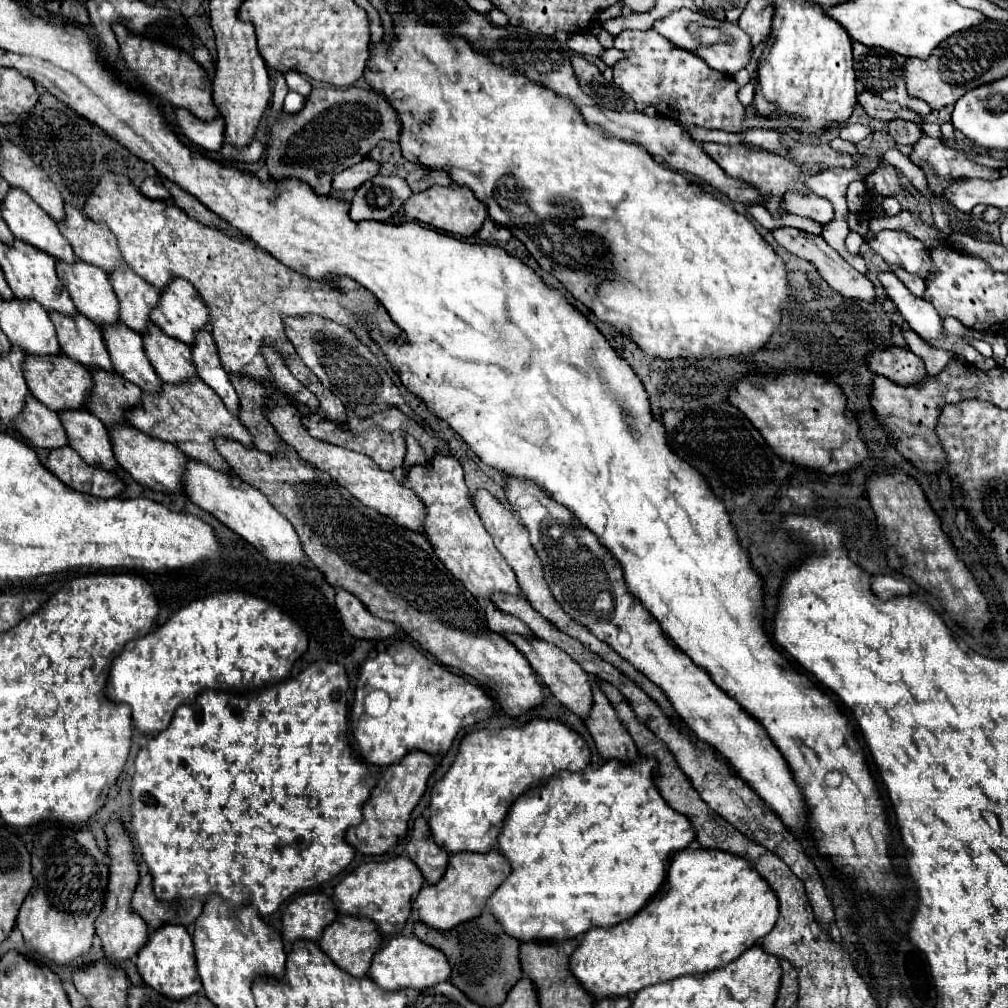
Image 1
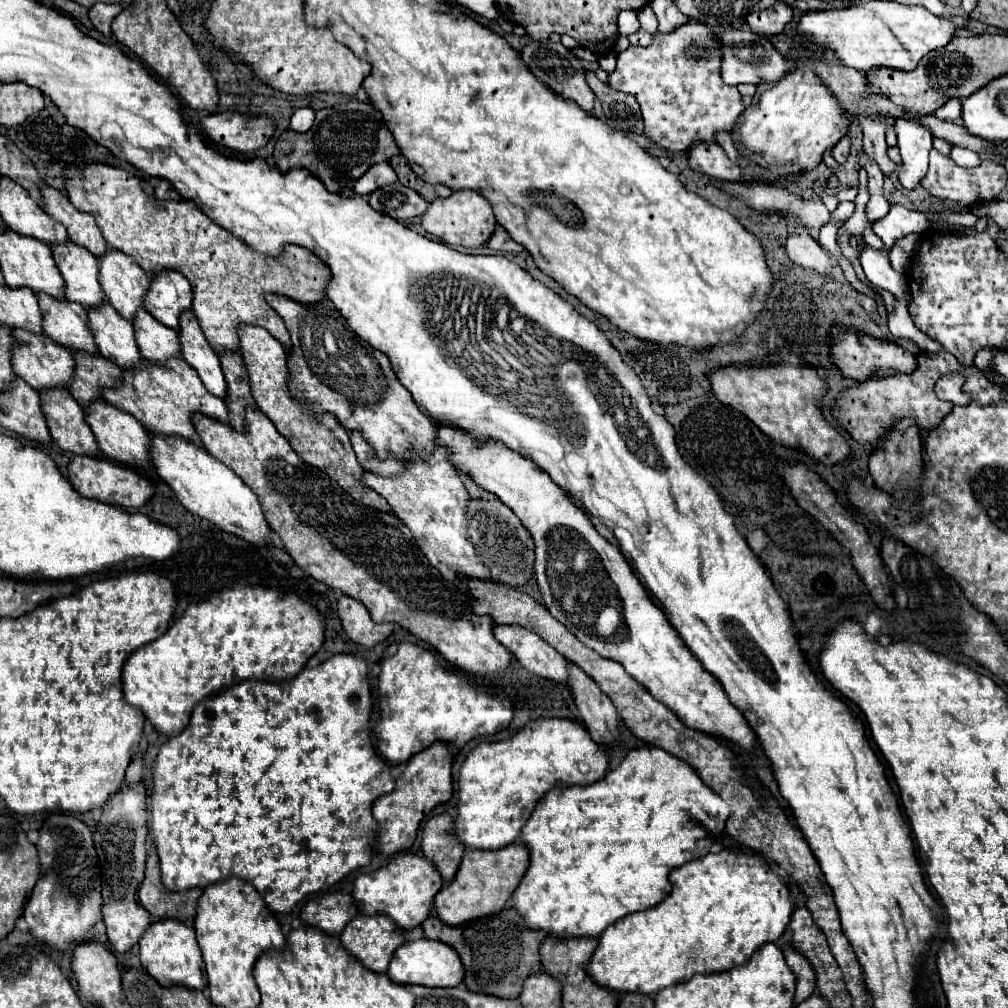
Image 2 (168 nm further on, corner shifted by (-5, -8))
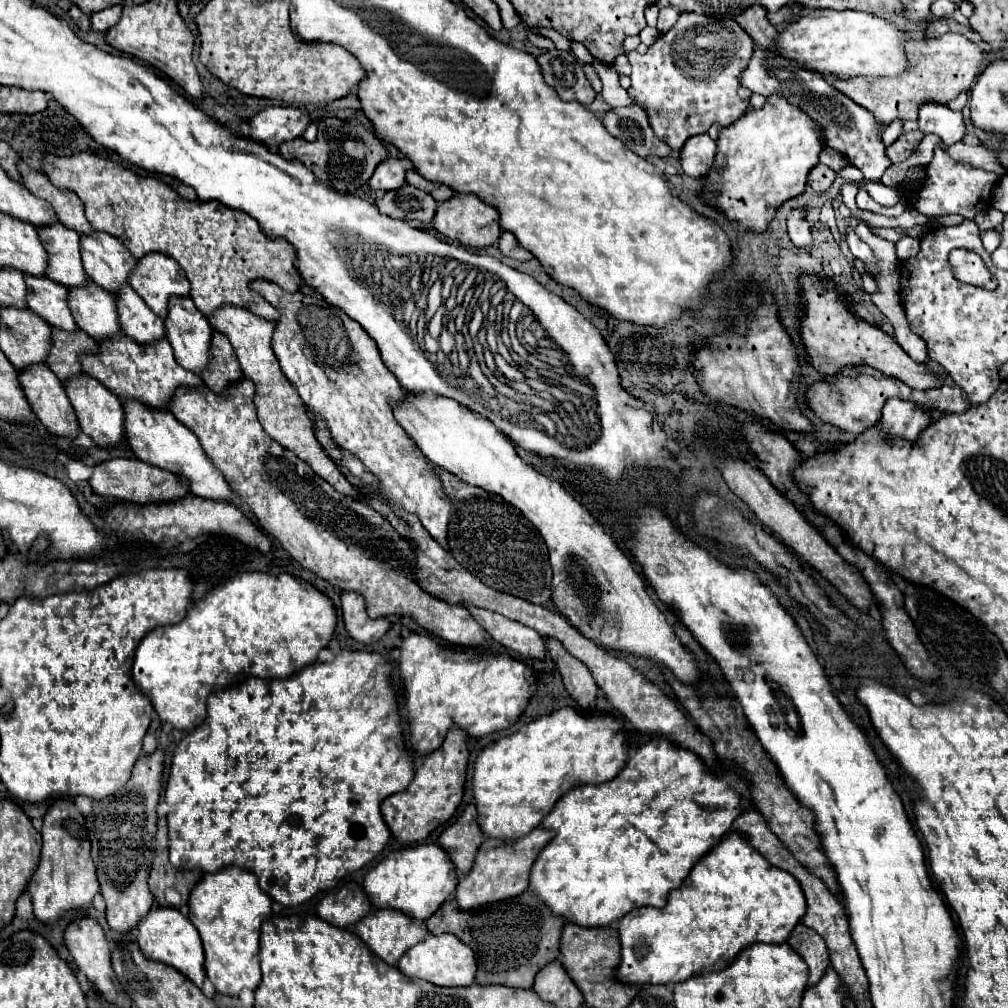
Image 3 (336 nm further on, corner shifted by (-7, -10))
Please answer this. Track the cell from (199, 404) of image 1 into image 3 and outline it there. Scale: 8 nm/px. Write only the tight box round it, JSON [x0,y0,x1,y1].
[82,336,204,412]

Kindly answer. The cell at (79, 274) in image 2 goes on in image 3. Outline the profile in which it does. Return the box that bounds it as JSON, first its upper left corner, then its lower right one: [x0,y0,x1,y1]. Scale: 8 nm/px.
[38,226,88,288]

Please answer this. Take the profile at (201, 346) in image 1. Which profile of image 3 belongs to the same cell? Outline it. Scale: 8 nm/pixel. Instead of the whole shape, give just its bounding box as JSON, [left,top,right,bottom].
[164,298,212,376]

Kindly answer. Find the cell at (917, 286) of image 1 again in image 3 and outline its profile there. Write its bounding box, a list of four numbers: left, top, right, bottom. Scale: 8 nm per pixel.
[896,236,920,262]

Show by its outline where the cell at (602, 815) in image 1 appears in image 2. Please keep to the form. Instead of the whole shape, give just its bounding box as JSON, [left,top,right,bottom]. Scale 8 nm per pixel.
[510,746,728,938]

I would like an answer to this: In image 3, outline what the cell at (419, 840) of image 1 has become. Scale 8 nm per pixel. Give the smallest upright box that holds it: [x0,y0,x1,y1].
[438,812,484,876]

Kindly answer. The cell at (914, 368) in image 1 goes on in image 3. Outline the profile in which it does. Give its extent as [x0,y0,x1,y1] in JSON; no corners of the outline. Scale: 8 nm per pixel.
[802,274,940,390]

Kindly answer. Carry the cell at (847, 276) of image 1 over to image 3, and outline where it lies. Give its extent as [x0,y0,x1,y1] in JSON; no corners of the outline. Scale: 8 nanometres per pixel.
[788,210,814,250]

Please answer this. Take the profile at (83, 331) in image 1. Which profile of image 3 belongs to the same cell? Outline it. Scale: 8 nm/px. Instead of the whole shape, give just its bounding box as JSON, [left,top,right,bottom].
[26,276,78,332]

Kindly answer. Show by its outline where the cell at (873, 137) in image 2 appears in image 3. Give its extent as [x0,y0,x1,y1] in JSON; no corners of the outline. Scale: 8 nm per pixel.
[834,34,988,132]

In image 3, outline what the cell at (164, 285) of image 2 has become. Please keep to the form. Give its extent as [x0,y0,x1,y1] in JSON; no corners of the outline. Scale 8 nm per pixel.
[128,252,190,318]

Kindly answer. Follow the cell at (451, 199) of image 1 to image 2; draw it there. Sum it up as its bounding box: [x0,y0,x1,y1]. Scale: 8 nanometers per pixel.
[422,190,496,248]

